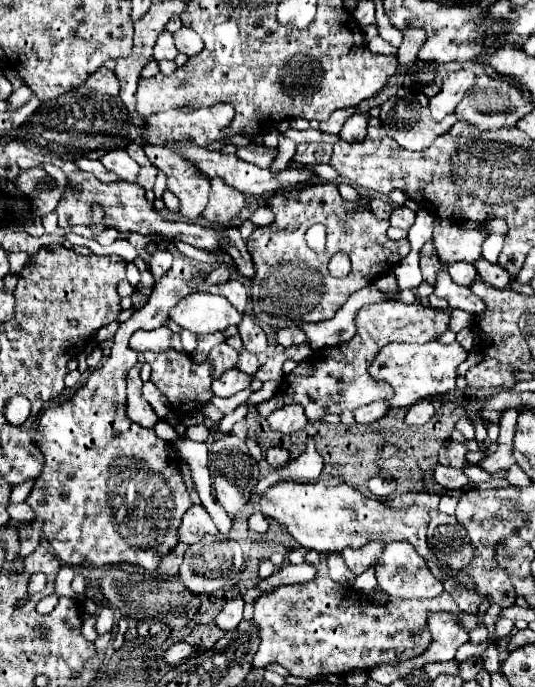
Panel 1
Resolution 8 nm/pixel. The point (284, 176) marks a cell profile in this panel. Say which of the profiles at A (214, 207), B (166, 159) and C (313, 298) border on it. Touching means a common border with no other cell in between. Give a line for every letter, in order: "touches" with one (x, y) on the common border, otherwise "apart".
A: touches (227, 184)
B: touches (192, 163)
C: touches (285, 189)

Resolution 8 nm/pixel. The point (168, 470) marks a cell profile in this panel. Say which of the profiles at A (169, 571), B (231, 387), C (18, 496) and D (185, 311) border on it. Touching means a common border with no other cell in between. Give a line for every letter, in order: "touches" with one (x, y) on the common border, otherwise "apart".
A: touches (163, 556)
B: apart
C: touches (31, 490)
D: touches (179, 301)

